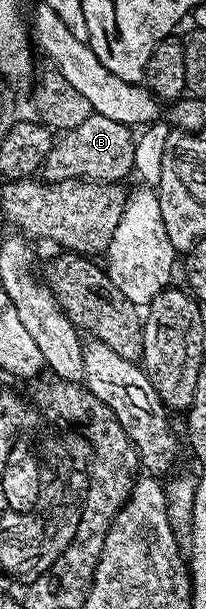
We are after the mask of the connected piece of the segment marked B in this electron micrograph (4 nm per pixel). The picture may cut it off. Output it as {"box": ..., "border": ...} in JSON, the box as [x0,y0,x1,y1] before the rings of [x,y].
{"box":[42,112,136,183],"border":[[[95,112],[76,129],[63,132],[54,142],[52,149],[42,166],[45,182],[59,183],[74,179],[88,179],[97,183],[114,183],[125,180],[125,176],[134,169],[136,135],[131,126],[104,117]]]}

